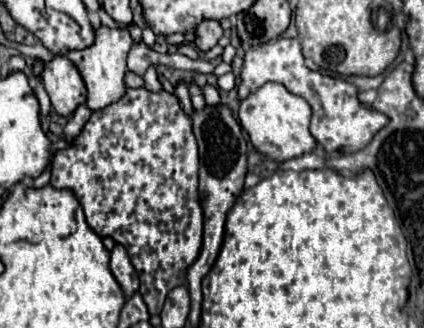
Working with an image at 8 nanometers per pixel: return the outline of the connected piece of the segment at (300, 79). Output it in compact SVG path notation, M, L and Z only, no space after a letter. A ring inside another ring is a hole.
M279 38L271 40L267 44L261 44L257 48L251 48L245 54L241 84L239 84L239 98L243 100L249 92L255 92L265 82L283 82L283 86L293 92L301 94L313 108L311 118L311 136L327 150L335 152L339 148L345 148L347 152L355 152L357 148L363 148L369 144L369 140L381 130L389 118L381 112L373 112L369 108L363 108L357 98L357 88L341 78L331 78L321 72L313 72L305 66L305 58L301 52L299 40L293 38Z

